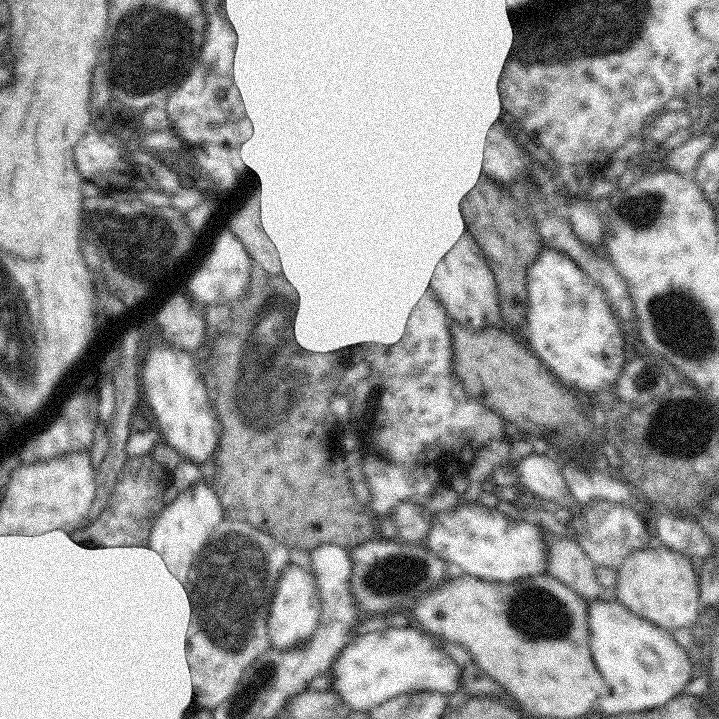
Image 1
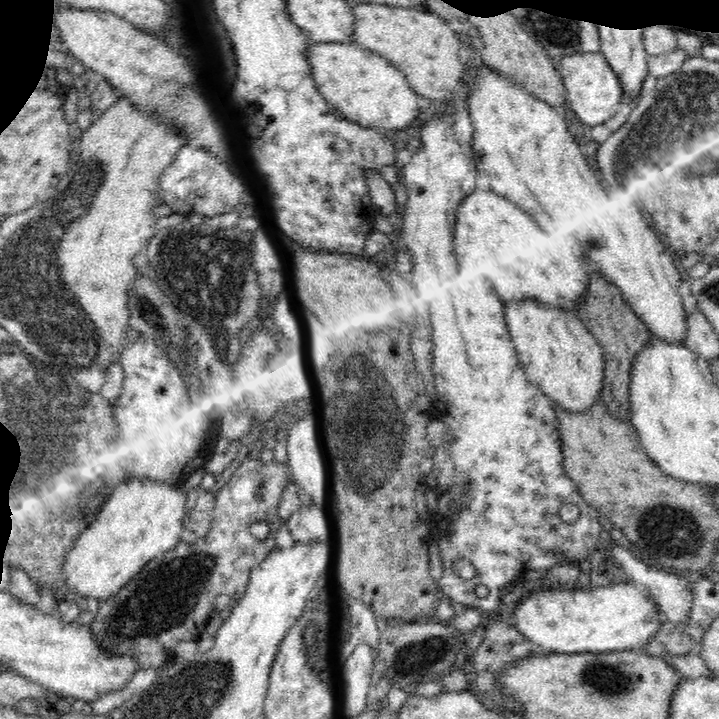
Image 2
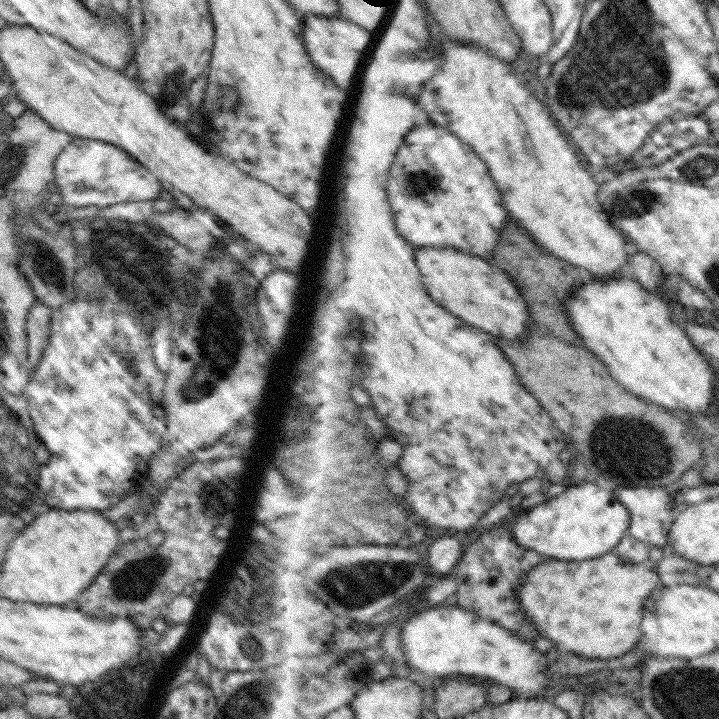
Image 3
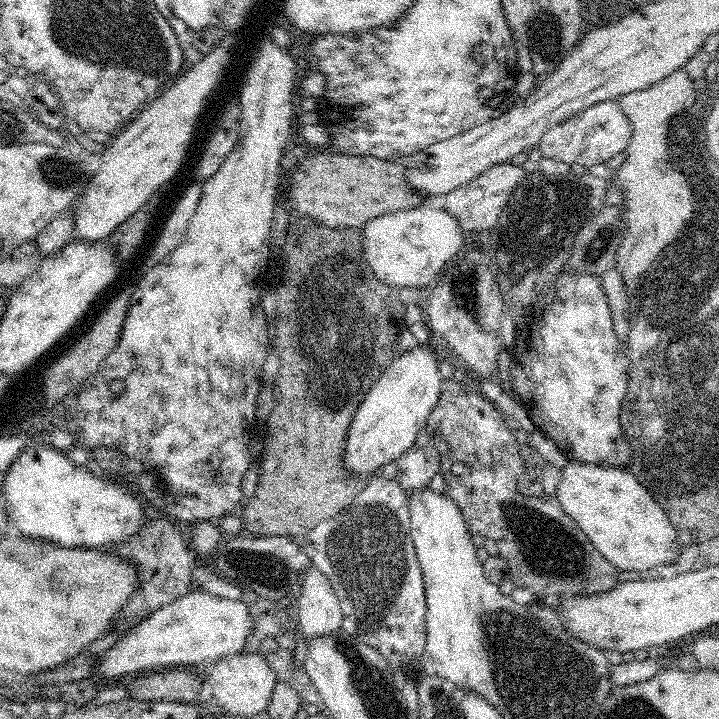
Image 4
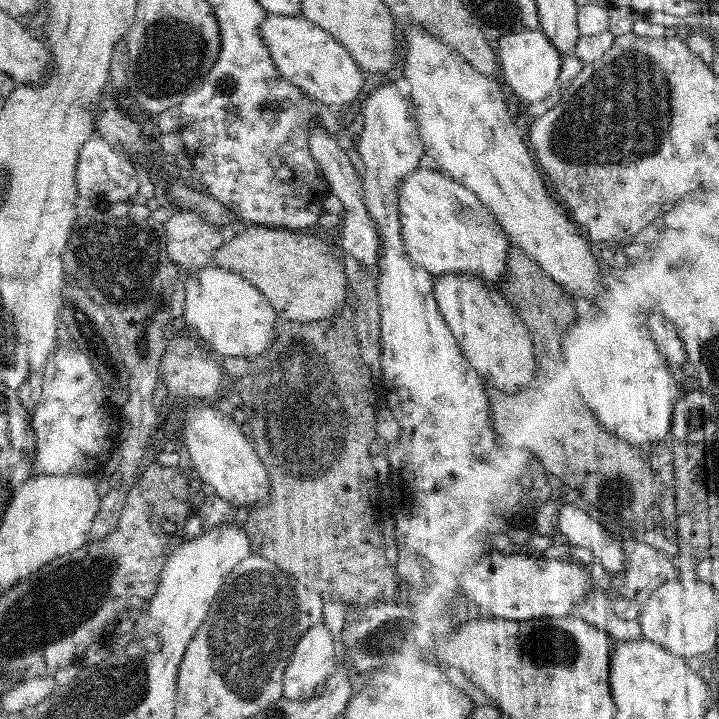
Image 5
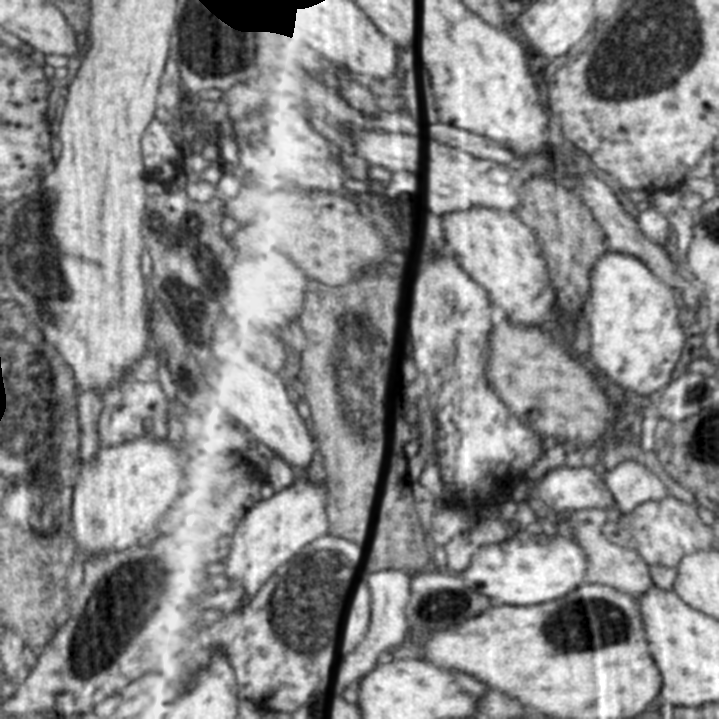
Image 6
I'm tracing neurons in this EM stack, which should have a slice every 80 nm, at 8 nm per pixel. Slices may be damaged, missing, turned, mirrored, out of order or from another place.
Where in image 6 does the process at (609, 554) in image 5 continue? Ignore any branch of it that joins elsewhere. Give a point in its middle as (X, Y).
(562, 489)

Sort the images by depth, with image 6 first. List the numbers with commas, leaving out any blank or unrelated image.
6, 1, 5, 2, 4, 3

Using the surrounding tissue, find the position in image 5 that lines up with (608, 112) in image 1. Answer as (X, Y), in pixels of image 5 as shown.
(631, 204)

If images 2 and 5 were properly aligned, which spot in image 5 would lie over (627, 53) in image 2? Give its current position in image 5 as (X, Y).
(565, 33)

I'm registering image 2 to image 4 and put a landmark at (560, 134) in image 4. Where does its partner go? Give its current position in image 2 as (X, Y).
(227, 188)

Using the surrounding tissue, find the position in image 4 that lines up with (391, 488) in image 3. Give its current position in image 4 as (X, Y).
(257, 488)

